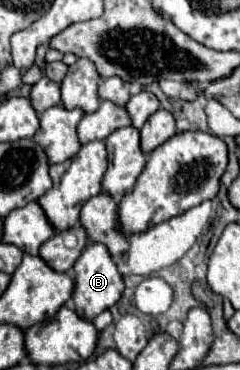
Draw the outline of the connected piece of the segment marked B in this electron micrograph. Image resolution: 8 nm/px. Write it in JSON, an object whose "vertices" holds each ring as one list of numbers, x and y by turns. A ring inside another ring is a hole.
{"vertices":[[90,243,78,257,74,271,76,271,76,279,74,279,76,285,72,299,76,303,76,313,88,321,100,315,104,309,114,307,124,293,124,279,116,263,112,261,112,255,108,255,108,249,102,243]]}

